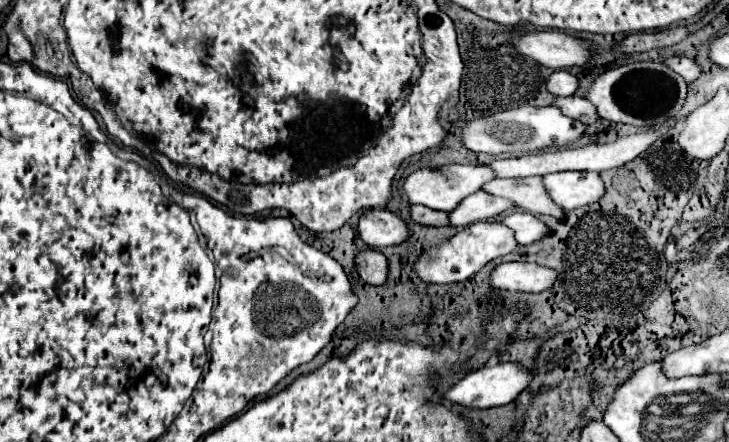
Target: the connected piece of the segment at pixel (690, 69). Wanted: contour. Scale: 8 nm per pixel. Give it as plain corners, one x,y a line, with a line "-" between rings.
672,57
672,59
666,59
666,65
672,67
676,73
680,73
686,79
686,83
696,81
702,75
702,67
694,59
688,59
688,57

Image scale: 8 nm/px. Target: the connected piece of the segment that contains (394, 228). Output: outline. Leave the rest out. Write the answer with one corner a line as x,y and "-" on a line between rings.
368,209
362,213
358,233
372,249
400,245
410,239
410,229
404,219
388,209

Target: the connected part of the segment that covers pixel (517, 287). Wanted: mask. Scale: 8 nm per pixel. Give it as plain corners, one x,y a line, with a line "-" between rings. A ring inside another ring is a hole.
500,263
490,277
494,289
508,291
528,291
540,293
552,289
556,283
556,271
542,267
538,263

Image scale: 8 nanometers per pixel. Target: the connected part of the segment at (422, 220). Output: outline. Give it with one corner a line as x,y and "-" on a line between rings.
412,205
412,219
420,225
446,225
448,213
446,211
434,211
424,205

